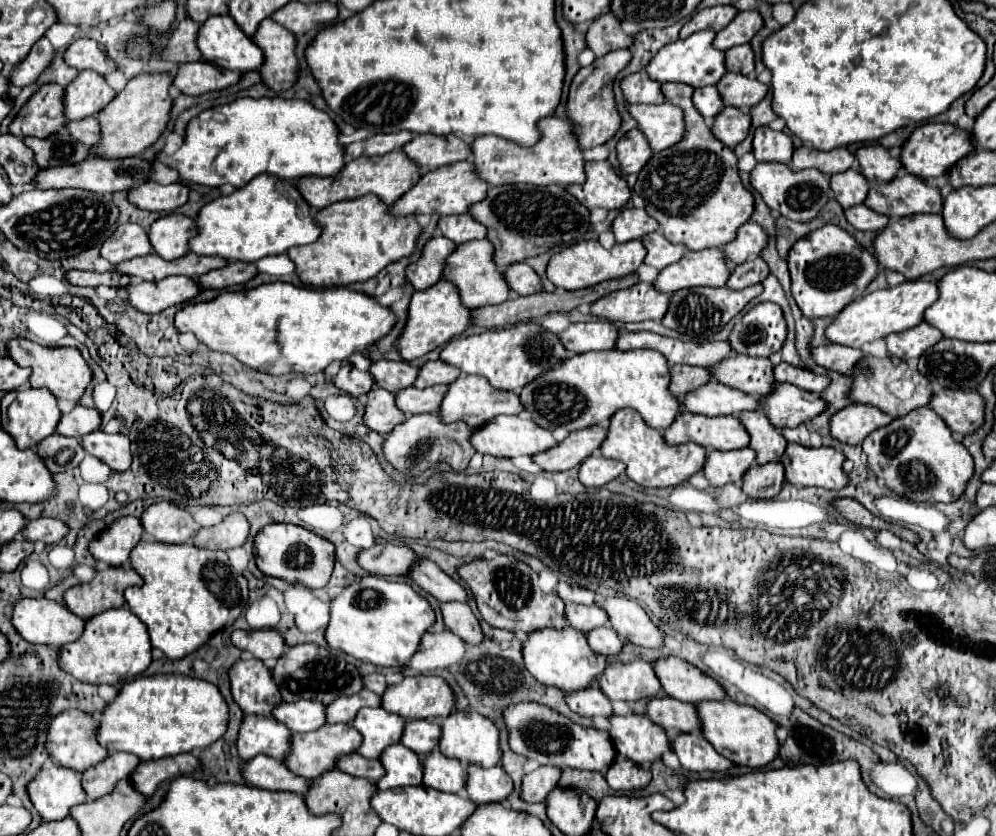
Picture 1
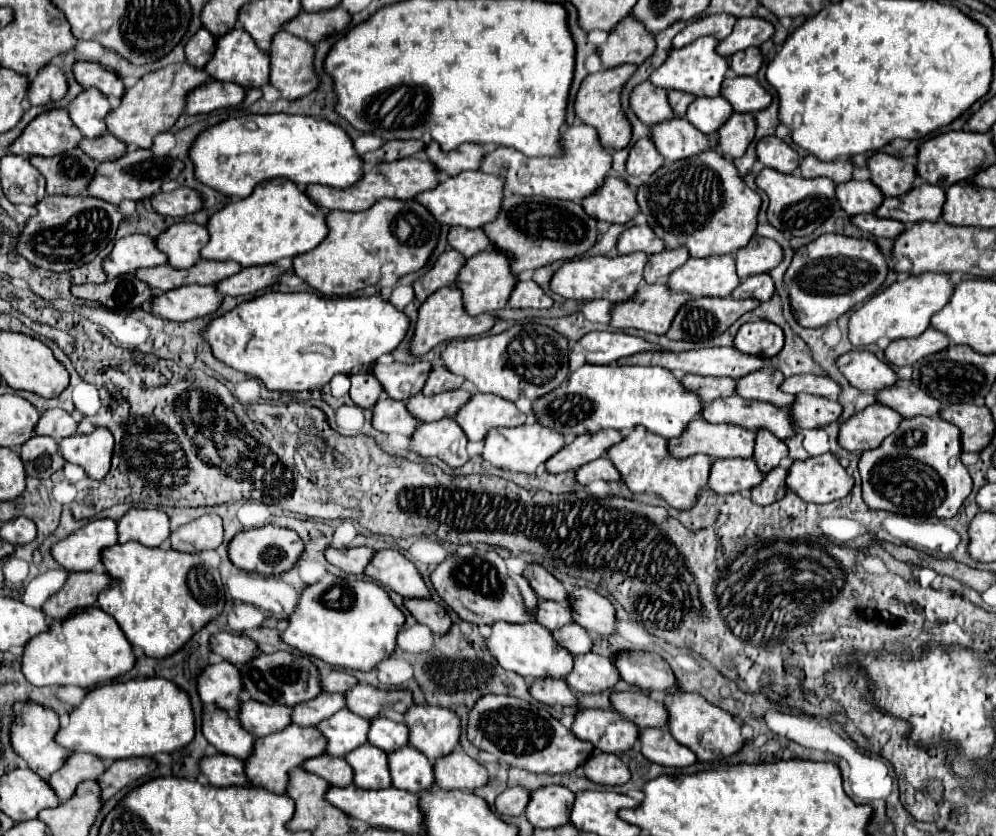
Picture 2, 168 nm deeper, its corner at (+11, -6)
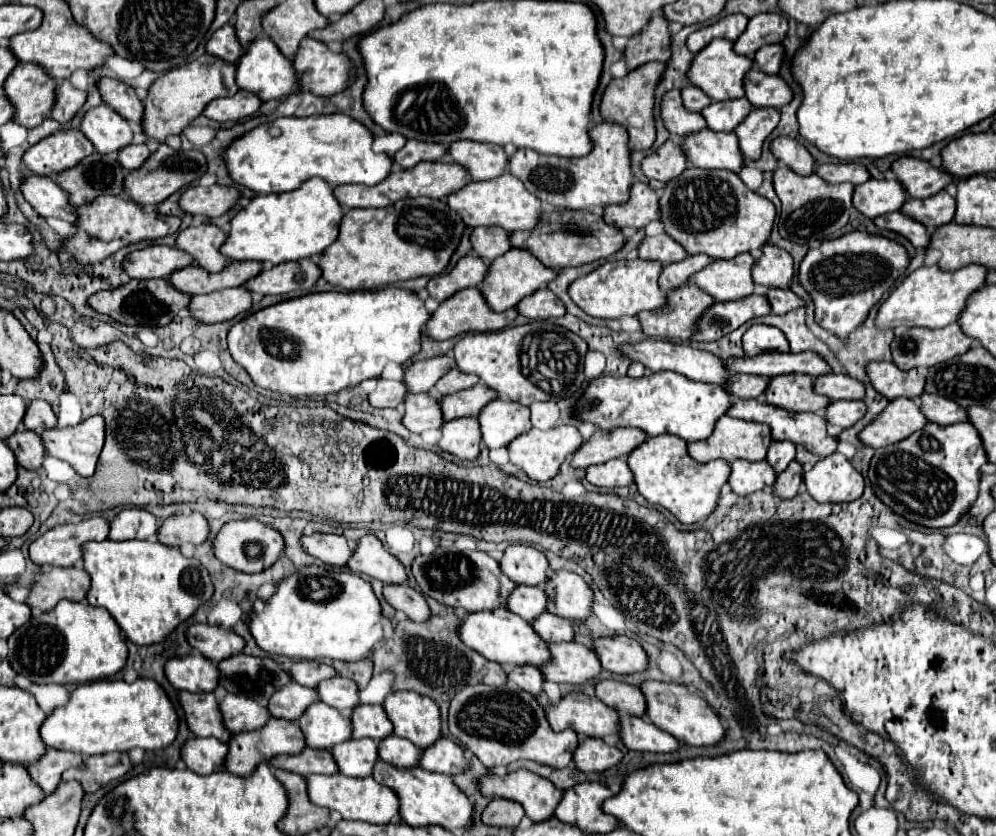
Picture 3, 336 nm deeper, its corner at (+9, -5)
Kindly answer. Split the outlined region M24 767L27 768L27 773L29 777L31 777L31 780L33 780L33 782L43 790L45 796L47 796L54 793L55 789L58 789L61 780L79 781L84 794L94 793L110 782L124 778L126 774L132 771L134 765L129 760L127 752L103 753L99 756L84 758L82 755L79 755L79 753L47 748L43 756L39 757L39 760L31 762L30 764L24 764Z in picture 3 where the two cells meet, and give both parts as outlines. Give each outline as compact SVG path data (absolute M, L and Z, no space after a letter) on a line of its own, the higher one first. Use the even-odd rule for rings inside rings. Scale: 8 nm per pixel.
M47 748L39 760L24 764L31 780L35 782L45 796L54 793L62 780L62 773L82 764L83 756L79 753L64 752Z
M127 752L103 753L83 758L79 767L62 773L62 780L79 781L84 794L90 794L114 780L124 778L133 767Z

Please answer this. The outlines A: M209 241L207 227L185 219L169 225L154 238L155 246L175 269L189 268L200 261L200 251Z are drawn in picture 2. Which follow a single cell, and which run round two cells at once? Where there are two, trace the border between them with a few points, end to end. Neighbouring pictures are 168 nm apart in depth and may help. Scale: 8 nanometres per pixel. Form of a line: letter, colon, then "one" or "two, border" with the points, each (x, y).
A: one

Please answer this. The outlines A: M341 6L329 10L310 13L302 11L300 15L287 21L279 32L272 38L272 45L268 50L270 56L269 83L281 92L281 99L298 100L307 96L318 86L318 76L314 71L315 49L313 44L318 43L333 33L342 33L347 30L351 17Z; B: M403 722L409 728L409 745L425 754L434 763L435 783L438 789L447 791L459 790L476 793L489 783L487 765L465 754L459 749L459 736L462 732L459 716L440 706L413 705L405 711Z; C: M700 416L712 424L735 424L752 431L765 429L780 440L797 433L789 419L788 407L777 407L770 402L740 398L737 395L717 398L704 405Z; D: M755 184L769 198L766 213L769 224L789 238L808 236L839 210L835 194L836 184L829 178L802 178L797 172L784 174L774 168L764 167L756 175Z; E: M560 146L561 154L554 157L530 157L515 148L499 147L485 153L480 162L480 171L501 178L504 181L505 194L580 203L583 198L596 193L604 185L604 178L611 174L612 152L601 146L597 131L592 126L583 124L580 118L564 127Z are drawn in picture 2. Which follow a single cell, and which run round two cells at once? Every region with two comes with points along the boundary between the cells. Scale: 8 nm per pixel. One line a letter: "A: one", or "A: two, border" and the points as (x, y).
A: two, border (282, 29), (305, 39), (312, 45)
B: two, border (458, 749), (443, 757), (439, 757), (434, 763)
C: one
D: one
E: one

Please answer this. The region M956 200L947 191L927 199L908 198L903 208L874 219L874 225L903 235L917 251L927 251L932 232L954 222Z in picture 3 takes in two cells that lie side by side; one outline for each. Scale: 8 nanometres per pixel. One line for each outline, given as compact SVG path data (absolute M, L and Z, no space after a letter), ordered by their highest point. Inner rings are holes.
M943 190L927 199L908 198L901 211L908 217L923 223L929 232L935 232L943 225L954 222L956 200Z
M901 210L875 218L874 225L882 230L889 229L889 231L903 235L917 251L928 250L932 232L929 232L923 223L908 217Z

